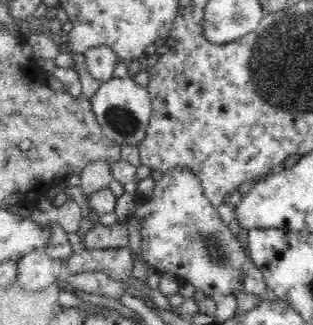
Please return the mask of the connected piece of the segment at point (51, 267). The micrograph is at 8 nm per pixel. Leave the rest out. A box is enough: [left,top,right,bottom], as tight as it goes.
[17,250,63,292]

